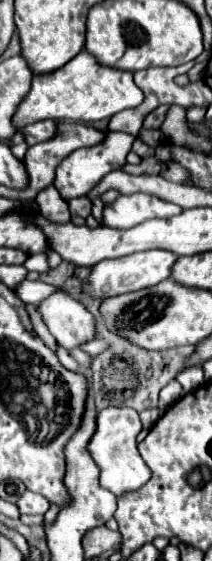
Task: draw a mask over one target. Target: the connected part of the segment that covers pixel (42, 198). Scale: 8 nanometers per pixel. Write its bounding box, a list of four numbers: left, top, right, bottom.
[36,184,70,224]

